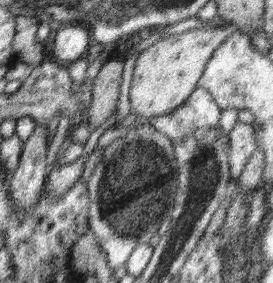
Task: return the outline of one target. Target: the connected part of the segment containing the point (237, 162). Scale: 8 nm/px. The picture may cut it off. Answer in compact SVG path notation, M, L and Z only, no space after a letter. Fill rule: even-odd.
M236 121L229 137L229 176L232 181L240 177L244 171L245 165L248 163L250 156L257 148L255 133L251 125L245 125L240 121Z

